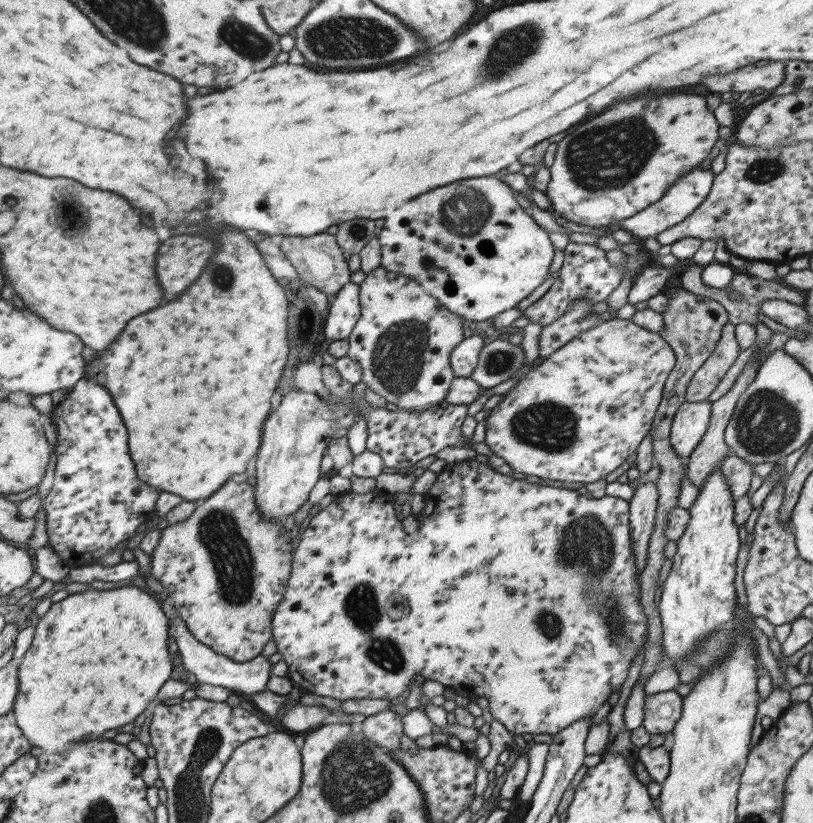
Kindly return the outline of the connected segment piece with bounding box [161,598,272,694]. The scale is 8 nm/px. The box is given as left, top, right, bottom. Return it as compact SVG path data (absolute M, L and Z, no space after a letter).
M164 598L161 602L162 610L168 619L168 626L174 630L176 644L178 645L181 662L186 671L192 672L197 678L197 682L204 686L214 685L223 686L232 692L243 692L244 694L256 694L266 690L270 674L270 661L261 654L252 660L244 662L234 662L231 658L214 652L205 644L194 638L194 635L188 630L187 624L180 618L177 610L169 598Z

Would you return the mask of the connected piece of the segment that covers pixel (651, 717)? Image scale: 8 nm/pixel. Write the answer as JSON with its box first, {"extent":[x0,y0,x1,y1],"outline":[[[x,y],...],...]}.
{"extent":[642,690,683,750],"outline":[[[674,690],[645,697],[642,727],[651,735],[663,734],[667,738],[664,748],[668,750],[672,729],[682,714],[682,699],[683,697]]]}

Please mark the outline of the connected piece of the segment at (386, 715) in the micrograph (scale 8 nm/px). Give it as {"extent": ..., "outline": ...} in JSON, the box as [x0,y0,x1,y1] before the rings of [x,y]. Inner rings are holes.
{"extent":[362,710,404,753],"outline":[[[389,710],[367,716],[362,722],[362,732],[368,740],[393,753],[401,748],[400,737],[404,734],[402,717]]]}

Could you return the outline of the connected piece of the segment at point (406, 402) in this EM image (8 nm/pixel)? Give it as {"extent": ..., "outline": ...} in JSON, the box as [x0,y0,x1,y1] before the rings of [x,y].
{"extent":[347,266,464,410],"outline":[[[383,266],[366,274],[366,279],[358,286],[361,316],[348,338],[347,356],[362,367],[361,381],[372,392],[402,410],[424,410],[442,403],[455,377],[450,366],[451,353],[464,340],[462,319],[424,292],[416,280],[390,272]]]}

